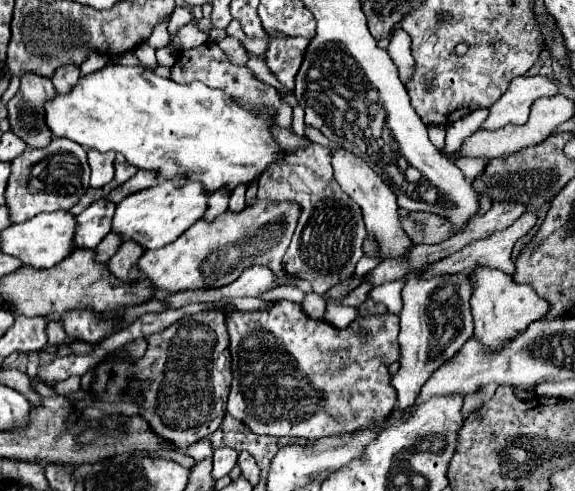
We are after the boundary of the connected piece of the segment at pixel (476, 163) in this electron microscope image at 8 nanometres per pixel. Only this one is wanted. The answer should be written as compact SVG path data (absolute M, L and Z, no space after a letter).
M459 158L459 160L455 160L455 166L461 168L461 172L465 174L467 180L473 180L479 172L483 172L483 164L487 164L487 160L483 160L483 158Z

